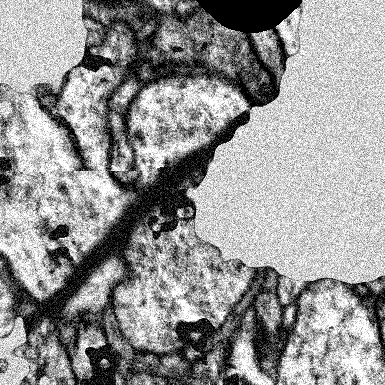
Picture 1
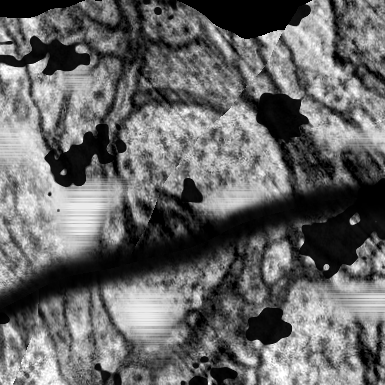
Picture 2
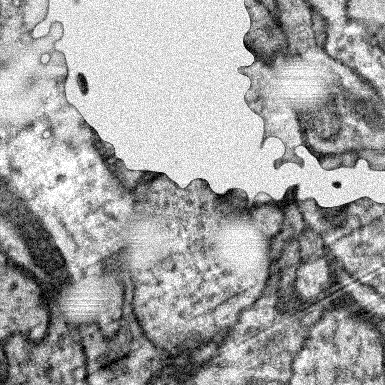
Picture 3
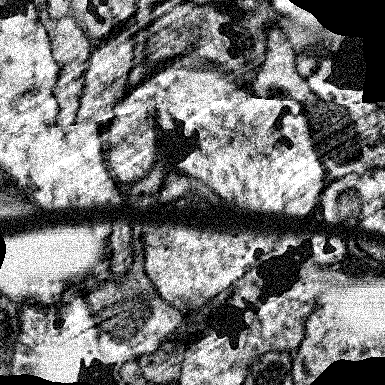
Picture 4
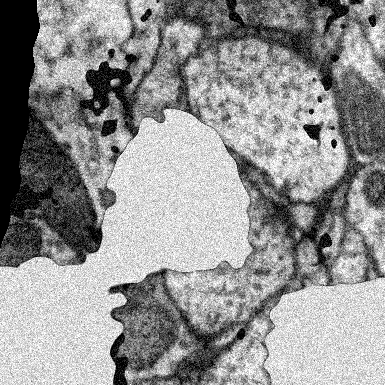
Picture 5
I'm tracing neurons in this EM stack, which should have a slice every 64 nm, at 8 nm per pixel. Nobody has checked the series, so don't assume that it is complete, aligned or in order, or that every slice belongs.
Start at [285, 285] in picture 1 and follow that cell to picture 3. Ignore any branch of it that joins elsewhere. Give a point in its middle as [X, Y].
[313, 278]

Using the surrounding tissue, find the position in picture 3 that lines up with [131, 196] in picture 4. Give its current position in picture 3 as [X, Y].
[115, 174]

